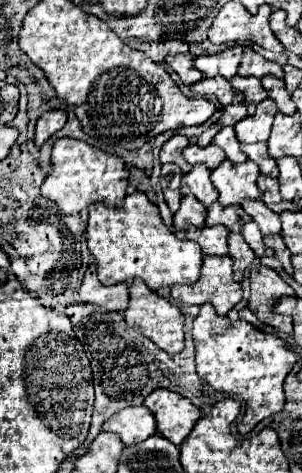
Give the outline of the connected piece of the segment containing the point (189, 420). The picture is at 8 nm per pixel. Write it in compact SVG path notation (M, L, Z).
M168 389L152 391L144 405L154 413L158 433L170 439L174 445L180 445L200 419L200 409L192 405L190 399Z

